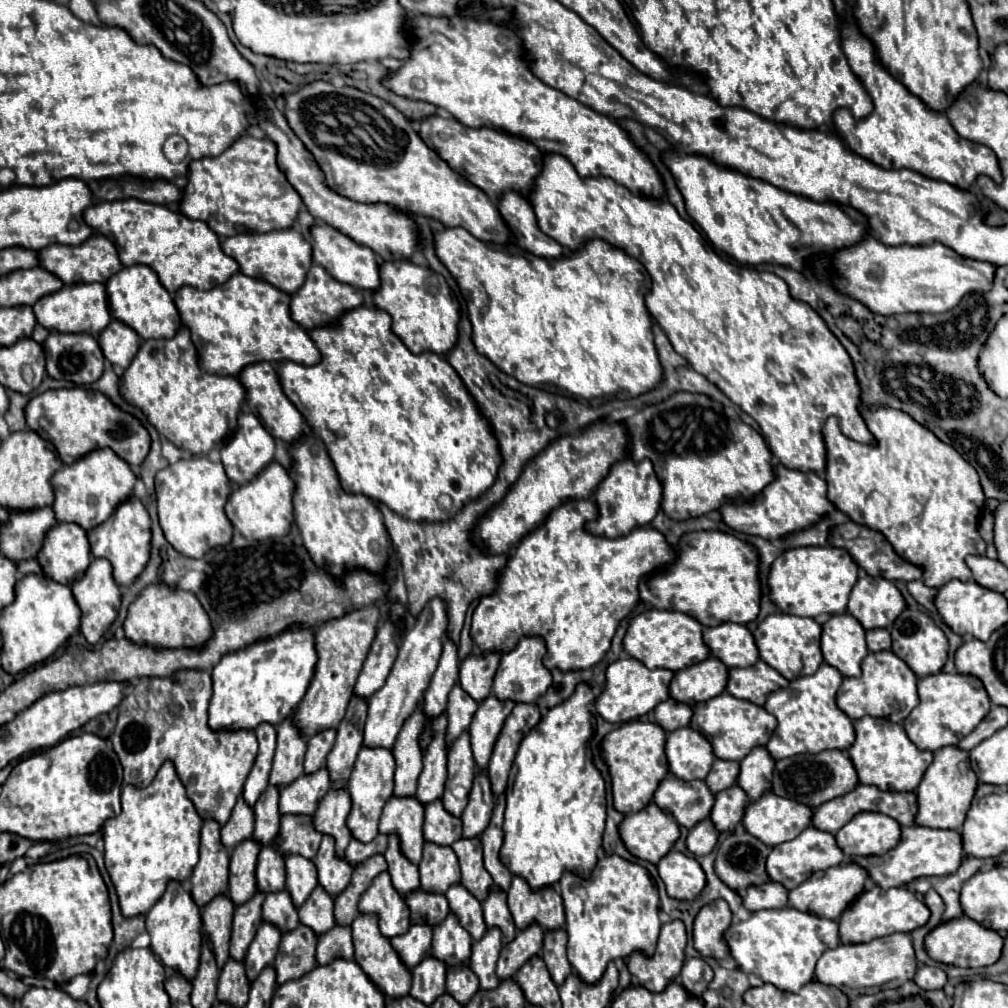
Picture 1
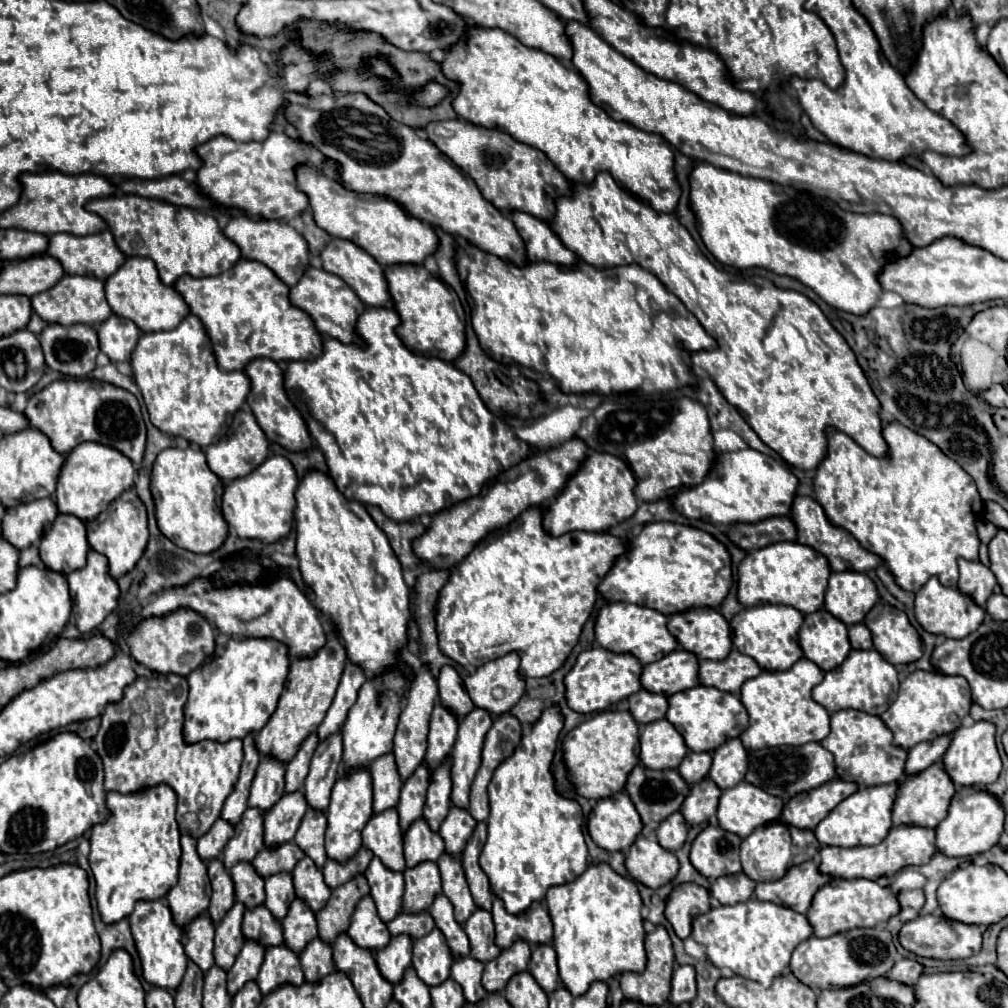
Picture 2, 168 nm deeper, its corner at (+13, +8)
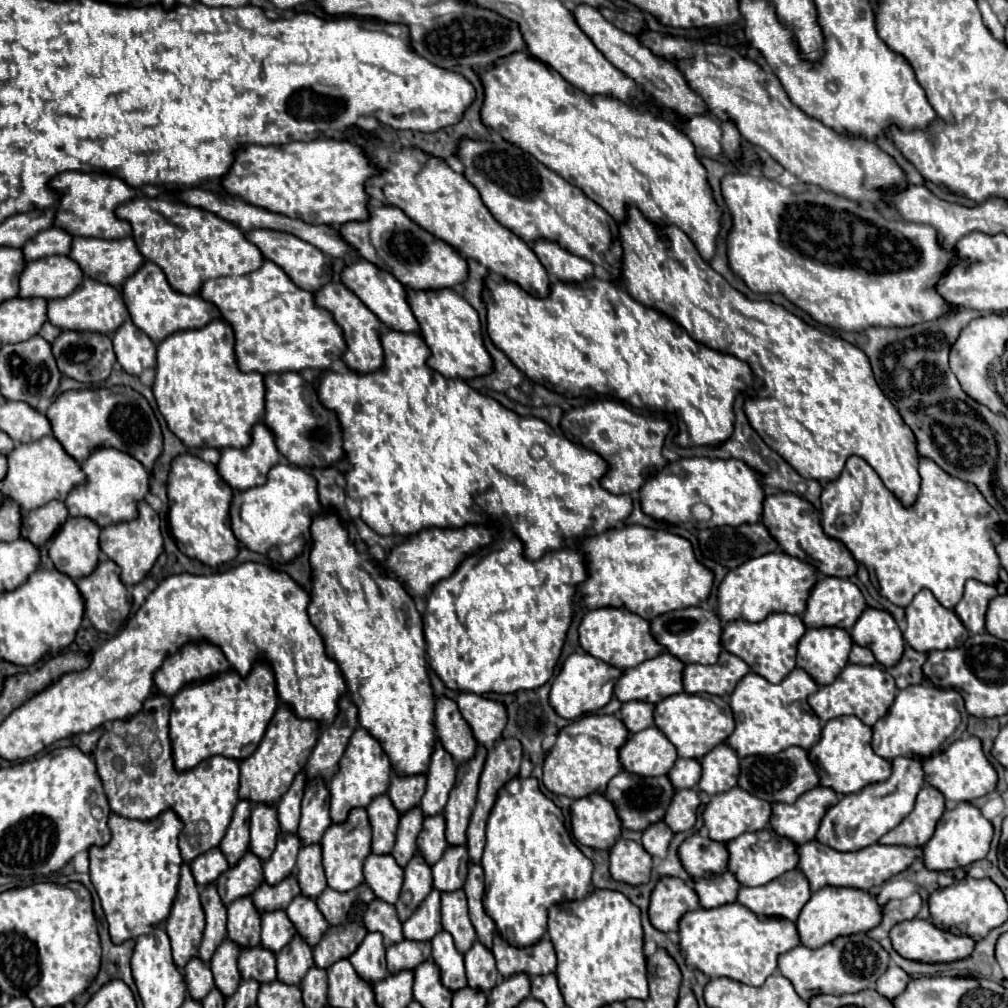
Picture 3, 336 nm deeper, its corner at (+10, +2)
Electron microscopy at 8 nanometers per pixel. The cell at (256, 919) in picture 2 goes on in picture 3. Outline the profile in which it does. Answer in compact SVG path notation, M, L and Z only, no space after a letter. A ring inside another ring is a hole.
M262 946L242 950L238 956L238 968L244 980L256 980L260 984L266 984L268 980L276 980L274 954L270 950L264 950Z

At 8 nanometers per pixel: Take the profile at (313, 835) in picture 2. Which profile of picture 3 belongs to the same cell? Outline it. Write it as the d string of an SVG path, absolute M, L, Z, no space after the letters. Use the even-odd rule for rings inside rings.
M302 846L296 862L296 880L300 884L302 896L316 900L320 892L326 888L326 878L324 878L324 868L322 868L322 856L320 856L320 846Z

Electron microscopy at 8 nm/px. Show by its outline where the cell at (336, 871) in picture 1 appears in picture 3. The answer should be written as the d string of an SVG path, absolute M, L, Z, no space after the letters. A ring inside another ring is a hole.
M302 894L296 896L286 908L286 916L292 920L298 936L308 946L316 946L320 942L320 936L324 936L324 932L328 930L328 922L316 908L316 902Z

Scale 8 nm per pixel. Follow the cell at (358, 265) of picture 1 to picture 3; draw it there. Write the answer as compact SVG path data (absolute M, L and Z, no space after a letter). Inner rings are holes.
M352 258L352 264L346 266L346 270L342 272L342 282L346 288L350 288L390 330L396 332L404 332L404 334L420 334L420 326L418 320L414 318L410 304L408 304L408 292L406 286L400 284L390 272L384 272L380 268L376 268L372 262L362 260L362 258Z

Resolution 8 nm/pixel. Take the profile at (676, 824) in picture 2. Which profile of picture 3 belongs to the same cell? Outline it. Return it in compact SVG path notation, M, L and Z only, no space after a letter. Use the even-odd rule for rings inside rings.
M664 822L650 824L650 826L642 832L642 846L644 846L644 850L646 850L650 856L664 858L670 840L672 840L672 830L670 830Z

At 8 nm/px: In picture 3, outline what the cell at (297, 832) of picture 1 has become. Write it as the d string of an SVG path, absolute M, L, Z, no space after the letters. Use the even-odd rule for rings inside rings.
M288 876L284 878L280 884L276 886L268 886L268 884L262 884L254 896L252 896L252 902L256 904L256 908L260 908L260 914L262 912L274 912L274 910L286 910L288 904L294 900L294 896L300 894L300 886L298 886L298 880L294 876Z

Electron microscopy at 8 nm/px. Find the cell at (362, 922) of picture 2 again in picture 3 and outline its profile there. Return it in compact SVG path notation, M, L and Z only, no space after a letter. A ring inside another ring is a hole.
M378 932L366 934L364 942L350 956L350 964L354 966L356 974L368 984L384 980L384 976L388 976L388 970L386 970L386 948L382 944L382 936Z

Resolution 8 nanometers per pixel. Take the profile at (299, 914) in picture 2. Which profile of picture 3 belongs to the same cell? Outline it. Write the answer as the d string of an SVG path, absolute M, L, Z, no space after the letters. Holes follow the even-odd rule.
M296 936L290 944L286 944L276 954L278 980L284 980L284 984L300 986L302 978L306 976L308 968L312 968L312 966L314 966L312 948L306 942L302 942L300 936Z

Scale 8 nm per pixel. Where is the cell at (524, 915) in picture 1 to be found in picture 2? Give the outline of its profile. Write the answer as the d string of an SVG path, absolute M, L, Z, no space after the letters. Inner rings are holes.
M501 898L493 900L493 922L497 946L509 948L515 940L527 940L531 946L547 944L553 940L553 924L543 902L533 902L523 914L509 914Z

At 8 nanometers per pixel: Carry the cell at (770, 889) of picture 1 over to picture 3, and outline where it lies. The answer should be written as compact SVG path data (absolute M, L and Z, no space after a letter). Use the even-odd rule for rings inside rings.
M730 872L694 880L694 892L698 894L702 908L718 908L722 904L734 902L738 888L740 884Z

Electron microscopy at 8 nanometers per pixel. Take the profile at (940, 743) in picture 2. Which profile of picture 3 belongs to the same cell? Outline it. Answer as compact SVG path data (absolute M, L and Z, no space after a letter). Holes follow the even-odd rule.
M918 758L892 760L892 774L888 780L870 784L856 794L842 796L838 804L824 814L816 840L838 852L854 852L870 844L876 844L886 832L890 832L896 824L900 824L900 820L908 812L912 812L912 804L922 784L924 784L924 772Z

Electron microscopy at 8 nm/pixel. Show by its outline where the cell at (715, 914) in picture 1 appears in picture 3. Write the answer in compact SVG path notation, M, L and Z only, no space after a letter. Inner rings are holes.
M660 878L654 890L650 892L648 916L652 926L660 932L676 932L680 916L696 908L700 908L696 892L680 878Z

